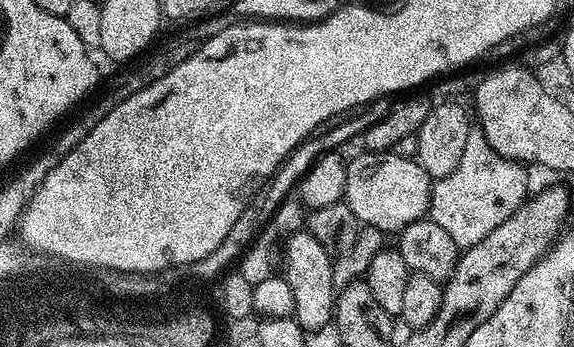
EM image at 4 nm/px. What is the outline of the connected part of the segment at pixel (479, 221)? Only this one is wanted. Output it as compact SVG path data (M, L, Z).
M473 130L467 134L467 144L463 148L463 158L460 159L459 166L446 177L433 180L428 219L435 221L451 237L451 242L457 244L458 249L464 250L475 246L475 242L483 242L483 238L487 238L487 234L491 234L495 226L503 226L503 222L507 222L507 218L515 214L517 207L525 203L530 191L529 176L525 172L528 171L517 161L500 156L479 130Z

